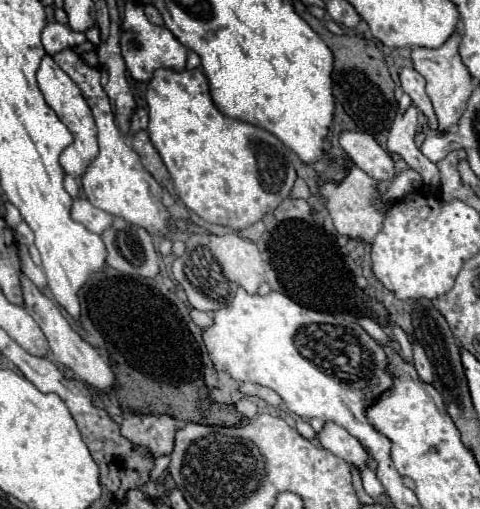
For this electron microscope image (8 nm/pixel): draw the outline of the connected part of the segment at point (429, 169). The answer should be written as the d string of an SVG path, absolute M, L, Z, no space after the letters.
M402 94L398 104L400 108L388 134L388 152L400 154L410 168L420 172L424 184L430 190L440 190L440 176L436 164L430 162L414 142L414 136L418 132L418 108L408 94Z

